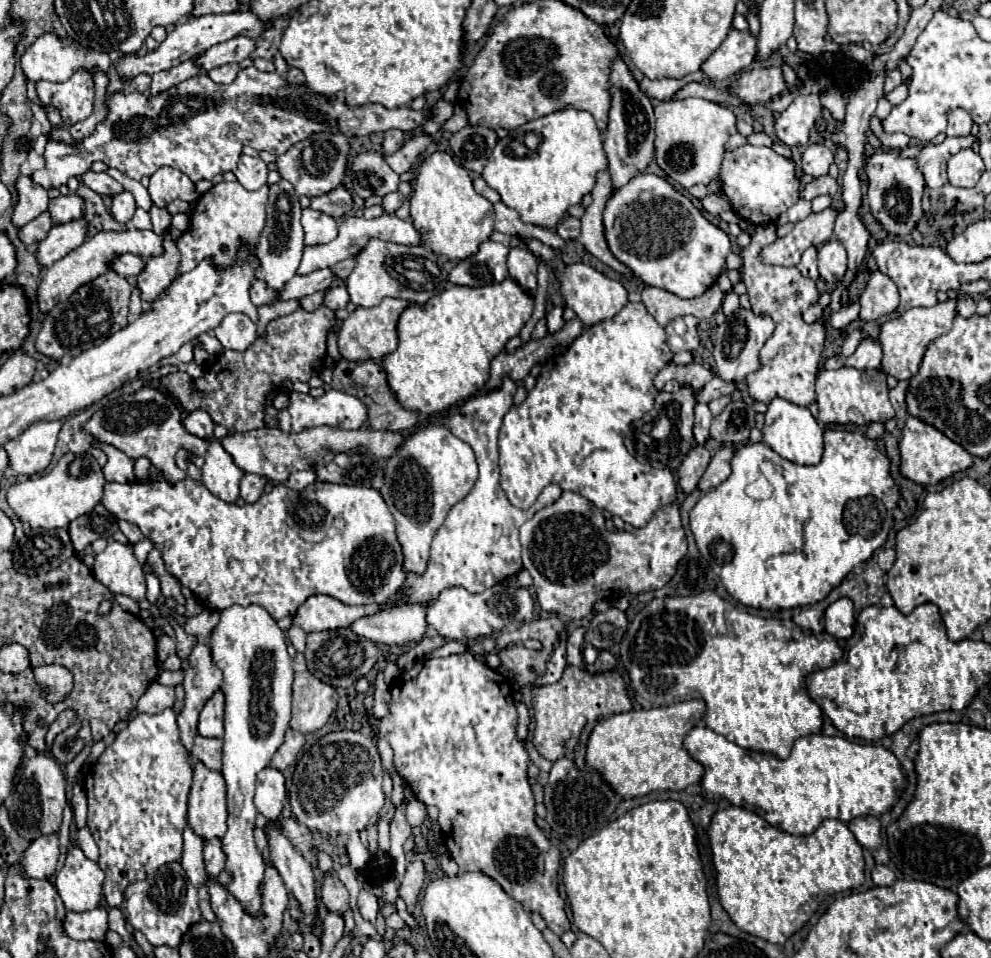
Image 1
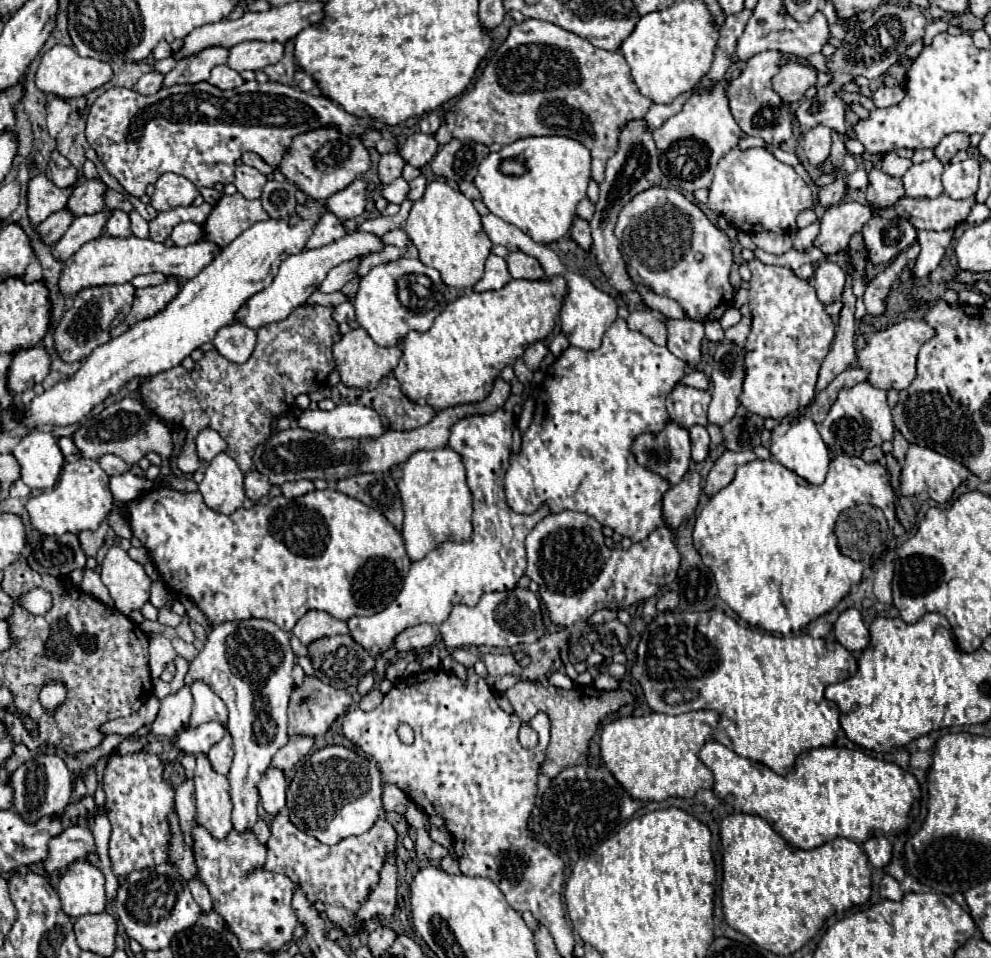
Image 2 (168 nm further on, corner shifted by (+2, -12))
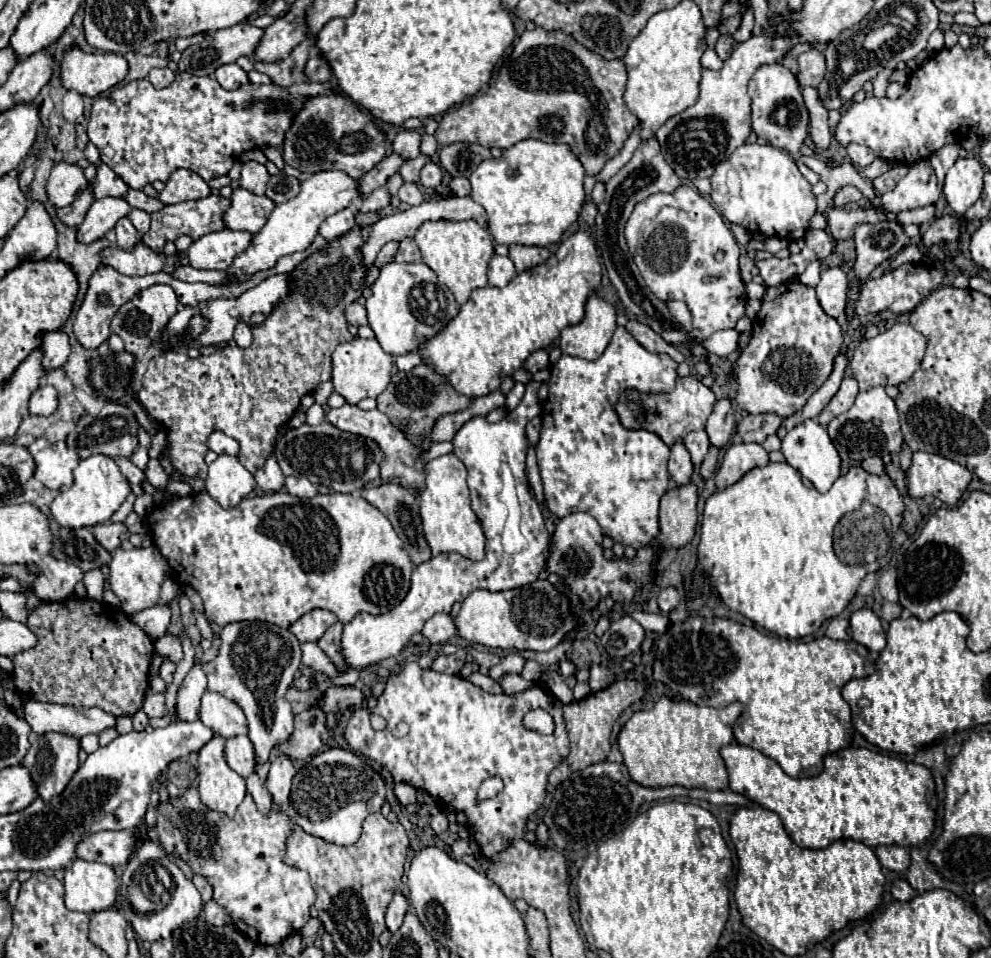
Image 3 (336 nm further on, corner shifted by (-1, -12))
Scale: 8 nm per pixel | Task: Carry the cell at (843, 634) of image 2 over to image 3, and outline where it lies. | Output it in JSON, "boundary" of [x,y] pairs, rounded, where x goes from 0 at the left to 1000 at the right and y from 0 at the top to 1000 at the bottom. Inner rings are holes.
{"boundary":[[[870,635],[864,637],[858,645],[858,656],[860,656],[860,666],[874,674],[878,681],[890,681],[894,674],[894,660],[890,653],[890,647],[878,637]]]}

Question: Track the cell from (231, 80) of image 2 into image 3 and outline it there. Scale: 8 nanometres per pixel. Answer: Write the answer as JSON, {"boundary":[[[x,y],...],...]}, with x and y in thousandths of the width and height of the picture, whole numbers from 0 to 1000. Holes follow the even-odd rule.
{"boundary":[[[226,67],[218,73],[218,84],[222,86],[224,92],[236,94],[244,88],[250,88],[250,77],[240,67]]]}

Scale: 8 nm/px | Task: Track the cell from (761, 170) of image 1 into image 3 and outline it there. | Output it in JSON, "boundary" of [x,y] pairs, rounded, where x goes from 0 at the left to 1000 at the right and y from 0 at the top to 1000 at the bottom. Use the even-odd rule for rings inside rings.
{"boundary":[[[749,150],[741,161],[729,169],[716,186],[718,190],[718,211],[723,219],[739,234],[749,236],[755,242],[765,242],[771,246],[785,246],[789,251],[807,251],[817,240],[817,230],[823,223],[823,205],[819,203],[817,190],[807,182],[799,163],[777,150]]]}

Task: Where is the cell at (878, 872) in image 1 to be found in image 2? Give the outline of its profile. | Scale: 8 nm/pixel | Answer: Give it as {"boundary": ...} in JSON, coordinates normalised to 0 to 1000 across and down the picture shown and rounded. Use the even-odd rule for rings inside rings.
{"boundary":[[[891,914],[889,923],[887,923],[887,933],[889,933],[889,937],[897,937],[897,939],[907,939],[911,935],[909,925],[901,914]]]}

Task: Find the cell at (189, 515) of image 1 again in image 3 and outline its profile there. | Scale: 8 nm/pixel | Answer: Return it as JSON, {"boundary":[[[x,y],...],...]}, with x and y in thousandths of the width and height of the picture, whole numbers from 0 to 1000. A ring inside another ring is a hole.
{"boundary":[[[283,511],[246,520],[232,532],[224,530],[208,514],[188,520],[176,518],[170,526],[153,532],[149,549],[155,557],[155,568],[174,593],[174,603],[180,610],[192,610],[200,616],[206,628],[206,643],[220,653],[244,647],[264,647],[291,656],[297,647],[317,635],[333,637],[349,651],[361,639],[394,639],[414,616],[418,589],[408,574],[404,559],[383,532],[355,516],[333,514],[329,518],[319,516],[313,522],[305,522]]]}

